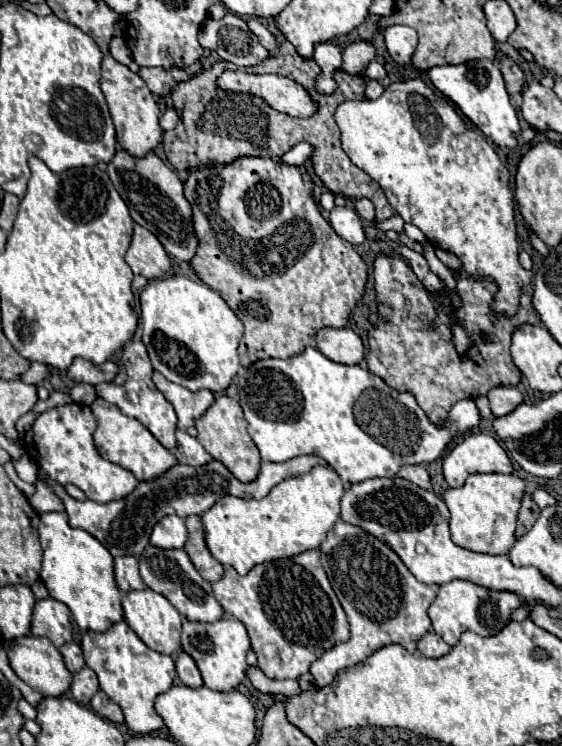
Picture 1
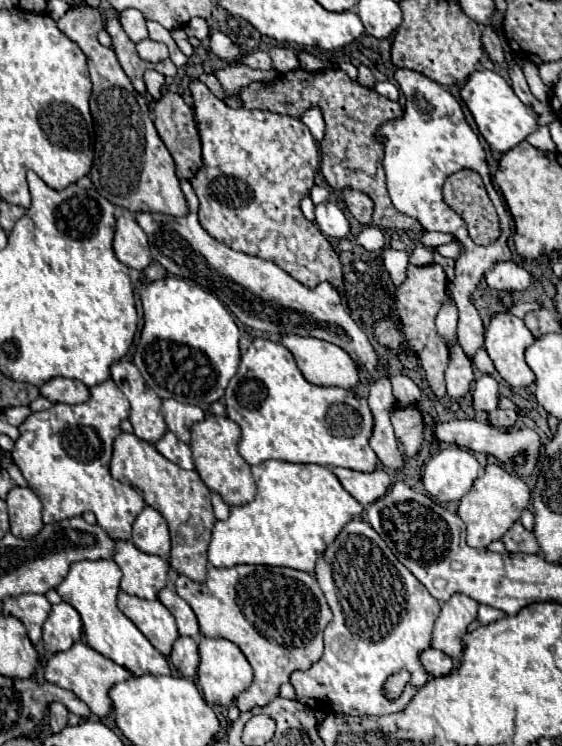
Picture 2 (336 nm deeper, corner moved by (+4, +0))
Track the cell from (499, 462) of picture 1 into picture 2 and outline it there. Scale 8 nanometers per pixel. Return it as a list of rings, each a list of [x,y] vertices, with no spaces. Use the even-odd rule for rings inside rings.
[[[447,446],[425,466],[423,486],[431,498],[439,502],[461,500],[479,474],[479,462],[467,448]]]

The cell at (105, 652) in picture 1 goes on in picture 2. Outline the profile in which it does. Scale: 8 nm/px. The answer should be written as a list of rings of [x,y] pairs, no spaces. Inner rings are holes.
[[[77,642],[73,644],[69,650],[65,652],[57,652],[53,654],[47,664],[45,664],[45,670],[43,670],[43,676],[47,678],[47,682],[59,686],[59,688],[65,688],[65,690],[71,690],[77,698],[81,698],[89,710],[103,718],[107,714],[111,714],[113,710],[113,704],[109,704],[109,688],[121,680],[127,680],[129,676],[133,676],[129,670],[125,670],[123,666],[115,664],[113,660],[101,656],[99,652],[95,652],[89,644],[85,642]]]

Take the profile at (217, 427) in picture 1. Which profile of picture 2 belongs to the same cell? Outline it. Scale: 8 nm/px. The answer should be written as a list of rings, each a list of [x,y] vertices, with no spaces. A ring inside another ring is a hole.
[[[207,414],[205,420],[193,424],[191,428],[191,450],[193,450],[195,470],[205,482],[205,486],[211,492],[217,492],[223,498],[223,502],[227,502],[229,506],[247,504],[249,500],[253,500],[257,492],[255,480],[251,476],[251,468],[237,452],[239,438],[241,438],[241,428],[235,422],[231,422],[227,416]]]

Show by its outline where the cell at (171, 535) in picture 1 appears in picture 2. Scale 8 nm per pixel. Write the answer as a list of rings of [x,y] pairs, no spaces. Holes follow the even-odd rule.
[[[145,506],[141,514],[133,522],[133,544],[141,548],[141,552],[157,554],[167,558],[171,550],[171,538],[167,530],[165,518],[151,506]]]

